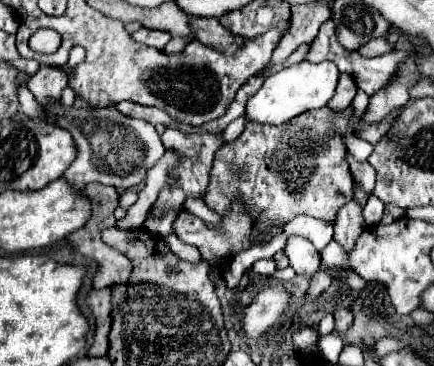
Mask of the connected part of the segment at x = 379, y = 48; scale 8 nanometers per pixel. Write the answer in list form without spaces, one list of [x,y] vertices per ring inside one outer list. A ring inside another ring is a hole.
[[[382,36],[382,38],[374,38],[374,40],[366,42],[366,44],[362,44],[362,48],[358,48],[358,54],[366,56],[366,58],[374,58],[374,56],[380,56],[380,54],[384,54],[388,50],[390,50],[390,46],[386,42],[386,36]]]

